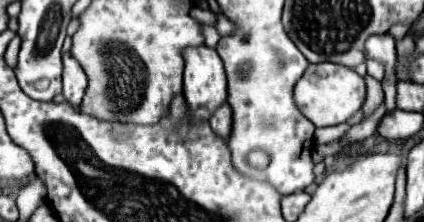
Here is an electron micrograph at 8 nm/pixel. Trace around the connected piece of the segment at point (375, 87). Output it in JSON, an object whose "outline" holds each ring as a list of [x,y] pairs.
{"outline":[[[365,75],[365,85],[367,85],[367,97],[365,97],[365,105],[361,107],[363,111],[363,117],[371,115],[383,101],[383,87],[381,87],[381,81],[373,79],[371,75]]]}

